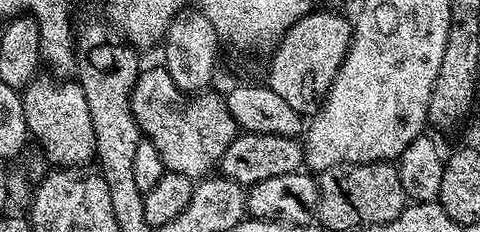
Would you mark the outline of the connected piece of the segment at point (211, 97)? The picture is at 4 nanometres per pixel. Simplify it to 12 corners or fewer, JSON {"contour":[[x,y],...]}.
{"contour":[[166,68],[131,92],[164,170],[192,179],[237,136],[226,100],[183,93]]}

